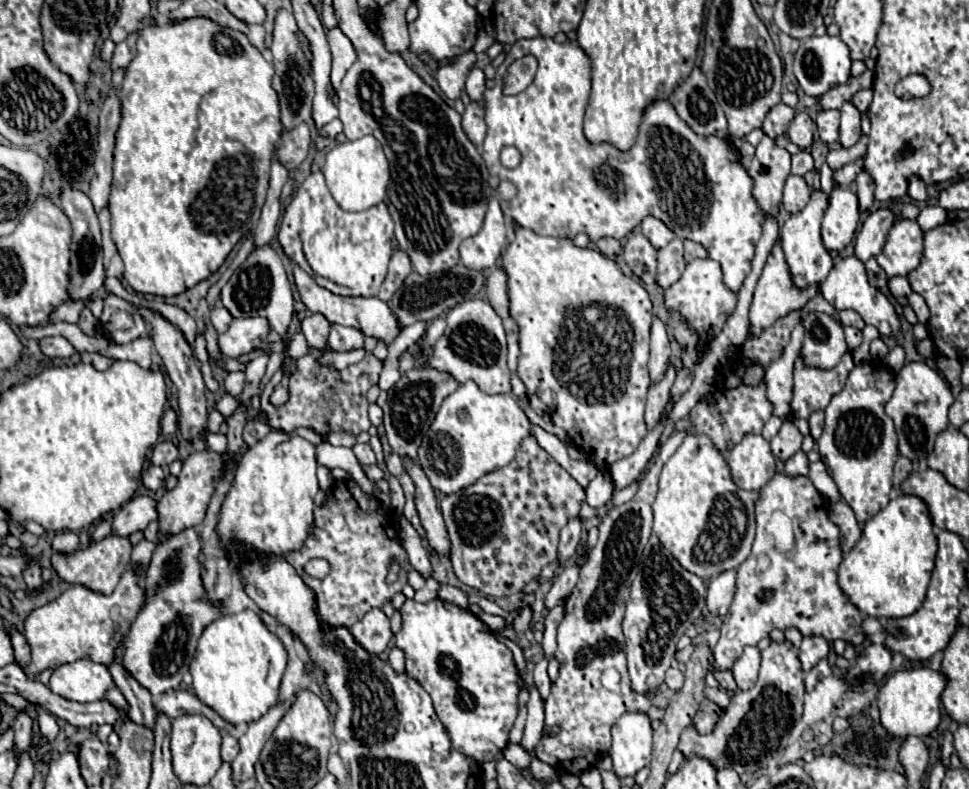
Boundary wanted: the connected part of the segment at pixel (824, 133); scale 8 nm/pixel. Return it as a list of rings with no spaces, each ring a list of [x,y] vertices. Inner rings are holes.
[[[820,110],[816,118],[820,140],[826,144],[838,142],[838,126],[840,126],[840,112],[838,110]]]

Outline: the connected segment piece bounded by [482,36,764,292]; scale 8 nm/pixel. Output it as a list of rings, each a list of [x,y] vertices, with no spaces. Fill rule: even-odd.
[[[536,36],[536,38],[522,38],[522,40],[518,40],[518,42],[512,46],[512,50],[508,52],[508,56],[506,56],[504,62],[514,62],[514,60],[518,60],[518,58],[522,58],[522,56],[528,56],[528,54],[536,56],[536,60],[538,60],[538,70],[536,70],[534,82],[532,82],[526,90],[522,90],[520,94],[514,94],[514,96],[506,96],[506,94],[502,92],[502,74],[504,74],[506,68],[508,68],[508,64],[502,64],[500,70],[498,70],[498,76],[496,76],[496,86],[484,92],[484,120],[486,120],[488,130],[486,130],[486,138],[484,138],[484,144],[482,144],[482,158],[484,158],[486,168],[488,168],[488,172],[490,172],[490,184],[496,188],[500,180],[512,180],[512,182],[516,184],[516,188],[518,188],[516,198],[508,200],[508,202],[502,202],[502,212],[504,212],[504,216],[512,218],[512,220],[518,222],[522,228],[530,228],[532,232],[536,232],[536,234],[540,234],[540,236],[570,236],[570,238],[572,238],[572,236],[584,232],[584,234],[588,234],[588,236],[592,238],[592,242],[596,242],[596,240],[602,238],[602,236],[612,236],[612,238],[616,238],[616,240],[622,240],[628,232],[632,232],[632,230],[642,222],[642,218],[654,216],[654,218],[660,218],[678,238],[688,238],[688,240],[694,240],[694,242],[702,244],[702,246],[708,250],[710,258],[712,258],[712,260],[718,260],[718,262],[722,264],[724,284],[726,284],[730,290],[738,292],[738,288],[742,286],[744,278],[750,274],[750,264],[752,264],[752,258],[754,258],[754,246],[756,246],[756,242],[758,242],[758,238],[760,238],[760,234],[762,234],[764,212],[762,212],[762,208],[758,206],[758,202],[756,202],[754,196],[752,196],[752,186],[754,186],[754,182],[752,182],[752,178],[748,176],[746,168],[742,166],[740,154],[734,152],[734,148],[730,146],[730,142],[724,140],[724,138],[716,138],[716,136],[712,136],[712,138],[698,136],[698,134],[696,134],[696,132],[676,114],[676,110],[674,110],[674,106],[670,104],[670,100],[660,100],[660,102],[652,102],[652,106],[648,106],[648,110],[644,110],[644,118],[642,118],[642,122],[640,122],[640,130],[638,130],[636,142],[634,142],[634,146],[632,146],[630,150],[626,150],[626,152],[616,150],[610,142],[604,142],[604,150],[602,150],[600,144],[588,142],[586,136],[584,136],[584,132],[582,132],[582,120],[584,120],[584,108],[586,108],[588,96],[590,96],[590,72],[592,72],[592,68],[590,68],[590,58],[586,56],[586,52],[578,46],[576,40],[566,40],[566,42],[558,44],[558,42],[554,42],[552,38]],[[504,146],[516,146],[516,148],[522,152],[522,162],[520,162],[518,168],[508,170],[508,168],[504,168],[504,166],[500,164],[500,150],[502,150]]]

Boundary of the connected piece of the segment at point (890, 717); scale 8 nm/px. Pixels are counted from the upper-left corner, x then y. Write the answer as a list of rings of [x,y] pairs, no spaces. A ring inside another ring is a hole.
[[[912,668],[896,672],[888,678],[888,682],[878,692],[878,708],[880,708],[880,724],[882,728],[896,738],[908,736],[928,736],[940,724],[940,694],[944,690],[942,672],[934,672],[930,668]]]

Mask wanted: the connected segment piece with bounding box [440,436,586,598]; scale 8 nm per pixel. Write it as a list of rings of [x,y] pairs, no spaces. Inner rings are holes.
[[[532,436],[524,438],[516,458],[508,466],[486,474],[476,484],[456,494],[444,496],[440,502],[450,540],[450,562],[456,578],[492,598],[520,592],[526,582],[538,576],[540,570],[558,556],[560,528],[568,522],[568,518],[578,516],[584,496],[584,488]]]

